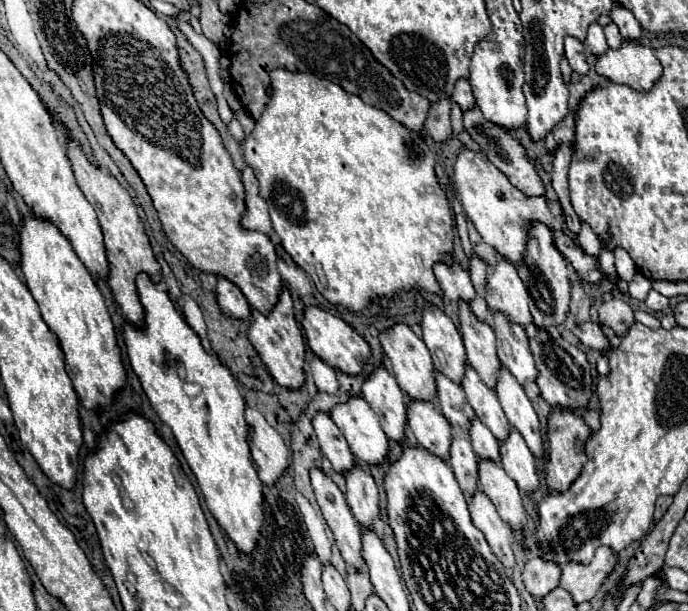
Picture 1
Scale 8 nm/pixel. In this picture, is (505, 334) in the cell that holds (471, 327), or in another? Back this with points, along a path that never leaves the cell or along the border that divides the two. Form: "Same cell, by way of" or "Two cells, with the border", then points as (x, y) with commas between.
Two cells, with the border (490, 323), (491, 326), (493, 326), (493, 330), (495, 331), (497, 354), (500, 358), (501, 366)

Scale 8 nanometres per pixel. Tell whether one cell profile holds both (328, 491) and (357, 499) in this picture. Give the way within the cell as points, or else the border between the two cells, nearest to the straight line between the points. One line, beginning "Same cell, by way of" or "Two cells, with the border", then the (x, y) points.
Two cells, with the border (345, 495), (346, 501), (348, 502), (348, 505), (350, 506), (352, 513), (354, 514), (354, 519), (358, 521), (360, 527), (363, 530)

